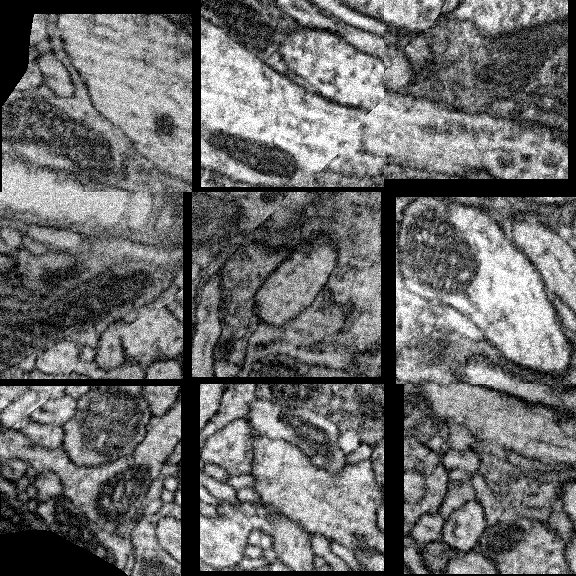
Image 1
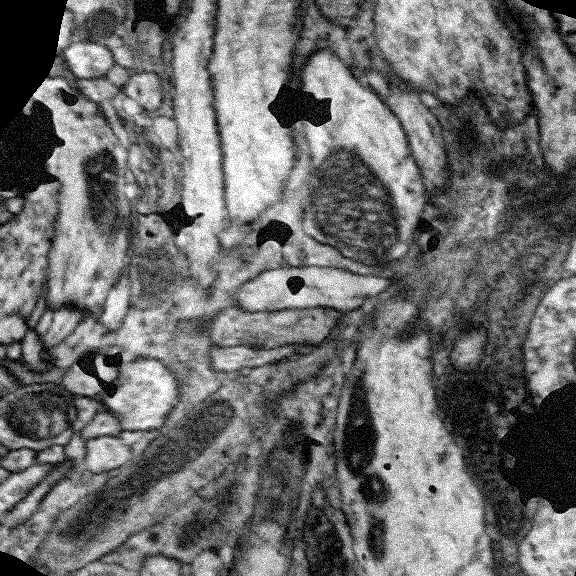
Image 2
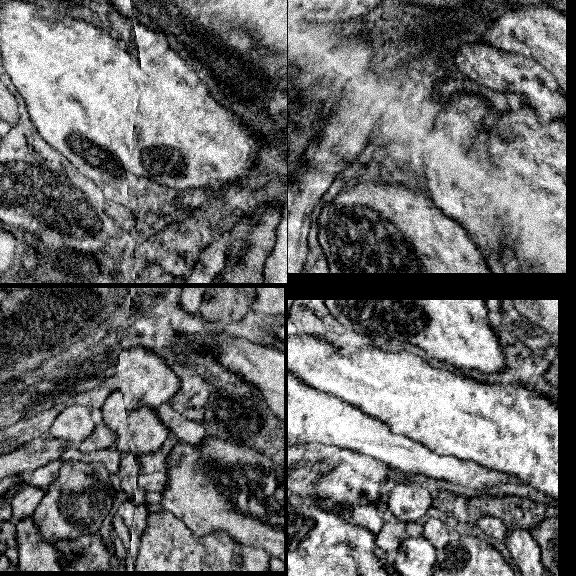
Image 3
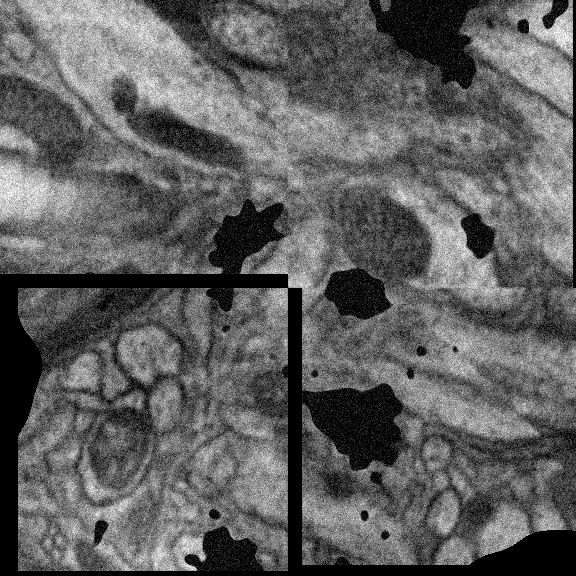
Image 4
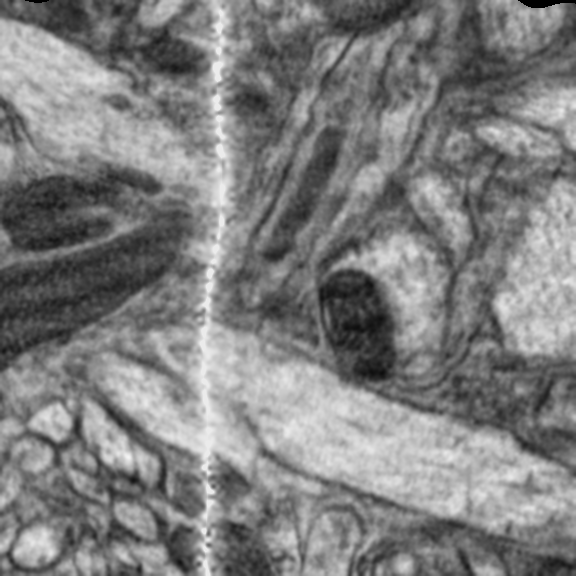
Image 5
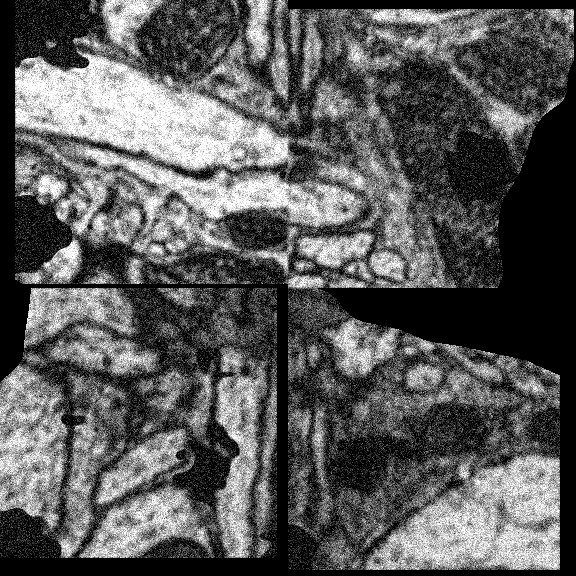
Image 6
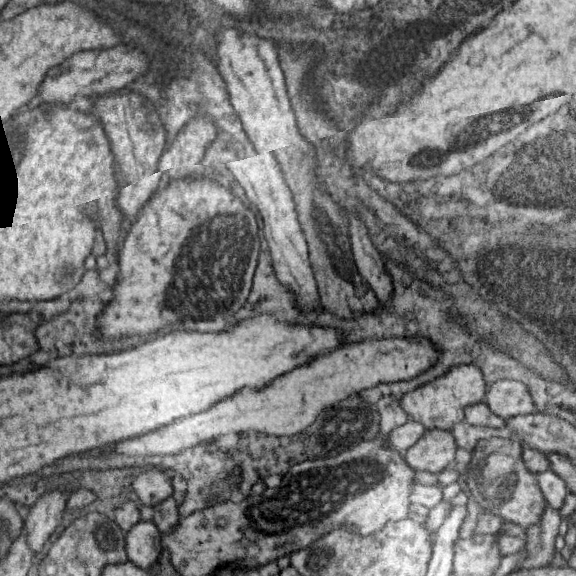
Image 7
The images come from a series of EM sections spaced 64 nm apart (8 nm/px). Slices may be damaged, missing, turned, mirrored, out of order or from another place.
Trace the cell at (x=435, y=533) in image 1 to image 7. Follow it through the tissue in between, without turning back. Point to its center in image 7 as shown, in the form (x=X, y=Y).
(x=165, y=517)

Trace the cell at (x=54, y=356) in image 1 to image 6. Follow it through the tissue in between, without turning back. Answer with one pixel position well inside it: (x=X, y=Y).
(x=387, y=264)

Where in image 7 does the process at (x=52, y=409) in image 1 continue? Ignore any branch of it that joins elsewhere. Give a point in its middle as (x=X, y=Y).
(x=553, y=487)

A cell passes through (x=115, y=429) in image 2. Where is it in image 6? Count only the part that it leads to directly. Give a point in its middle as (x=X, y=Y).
(x=357, y=268)

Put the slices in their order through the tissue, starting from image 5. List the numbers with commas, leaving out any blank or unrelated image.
5, 6, 7, 3, 2, 4, 1

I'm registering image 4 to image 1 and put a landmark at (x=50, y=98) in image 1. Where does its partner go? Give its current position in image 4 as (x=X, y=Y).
(x=21, y=73)

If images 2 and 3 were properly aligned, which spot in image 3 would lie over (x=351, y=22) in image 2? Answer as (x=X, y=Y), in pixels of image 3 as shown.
(x=548, y=359)

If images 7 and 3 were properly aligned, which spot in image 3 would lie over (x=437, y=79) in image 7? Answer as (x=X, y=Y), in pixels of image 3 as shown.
(x=187, y=88)

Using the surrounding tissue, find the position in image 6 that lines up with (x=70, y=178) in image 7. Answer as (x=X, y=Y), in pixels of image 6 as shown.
(x=16, y=457)

